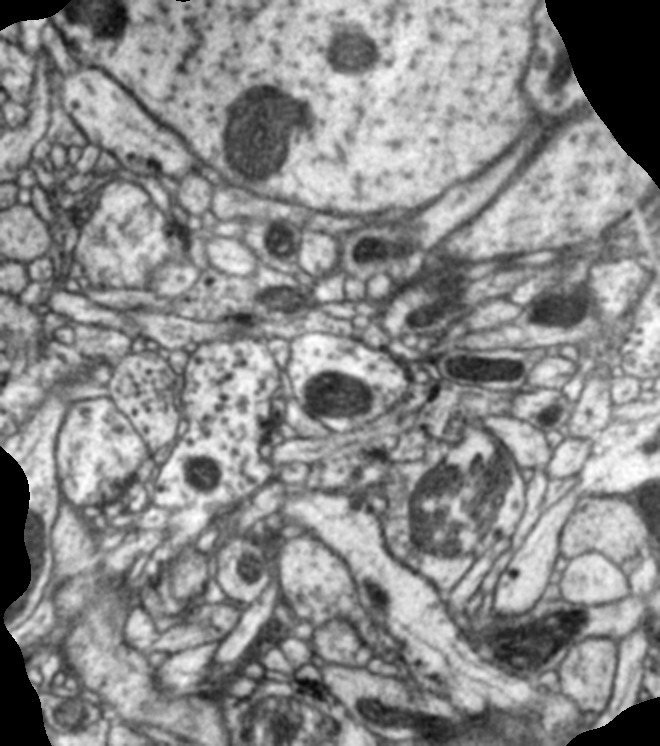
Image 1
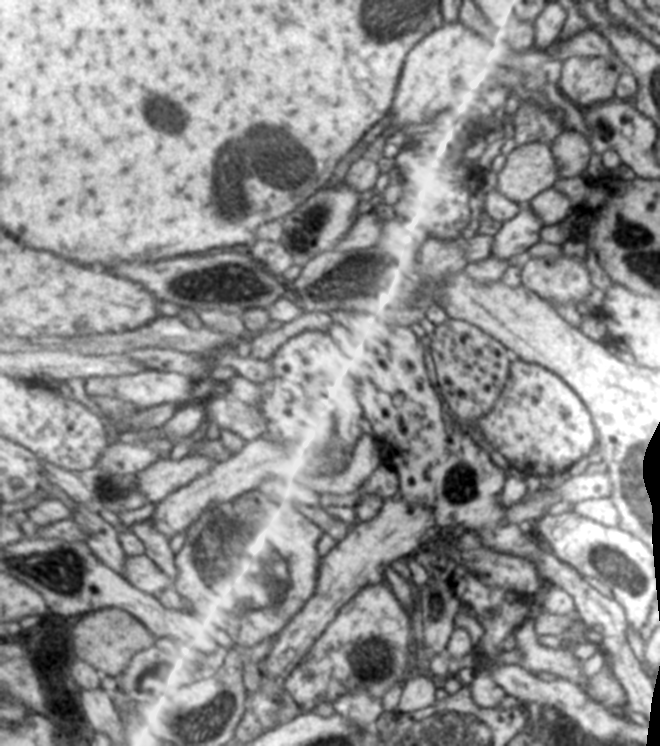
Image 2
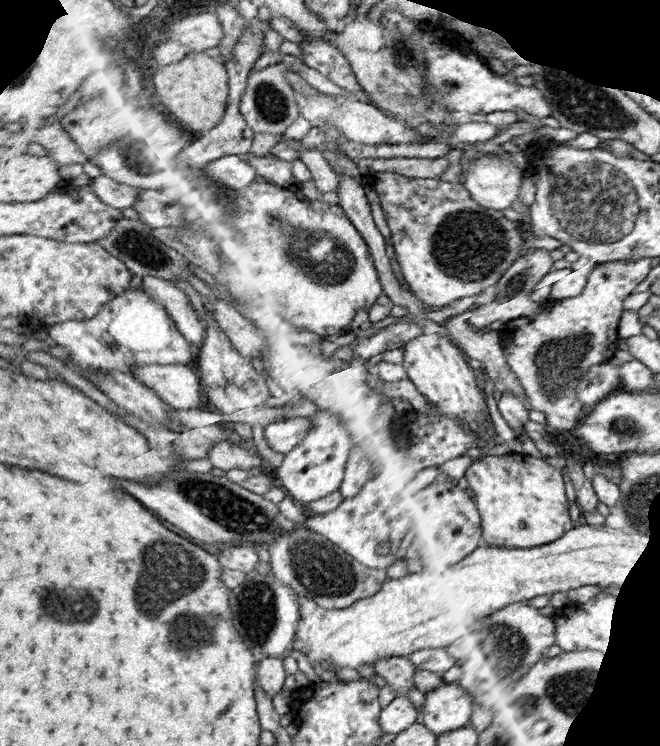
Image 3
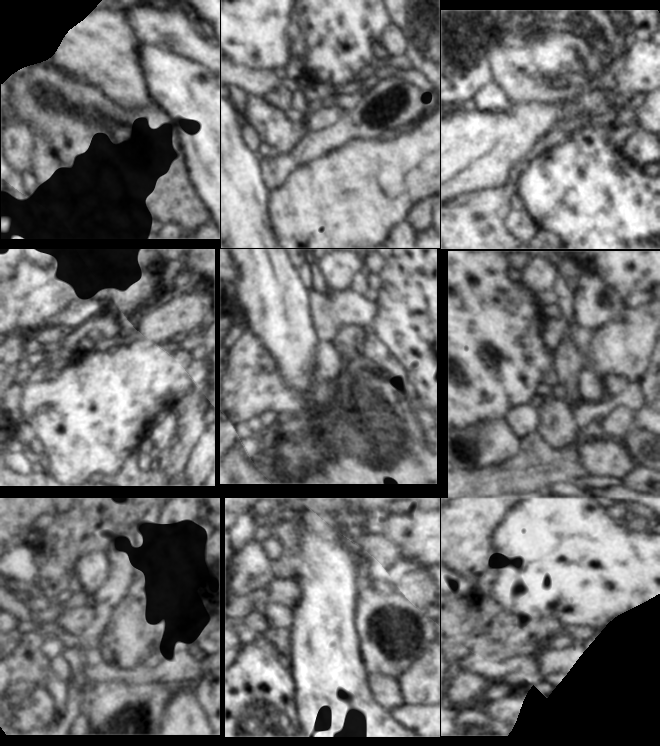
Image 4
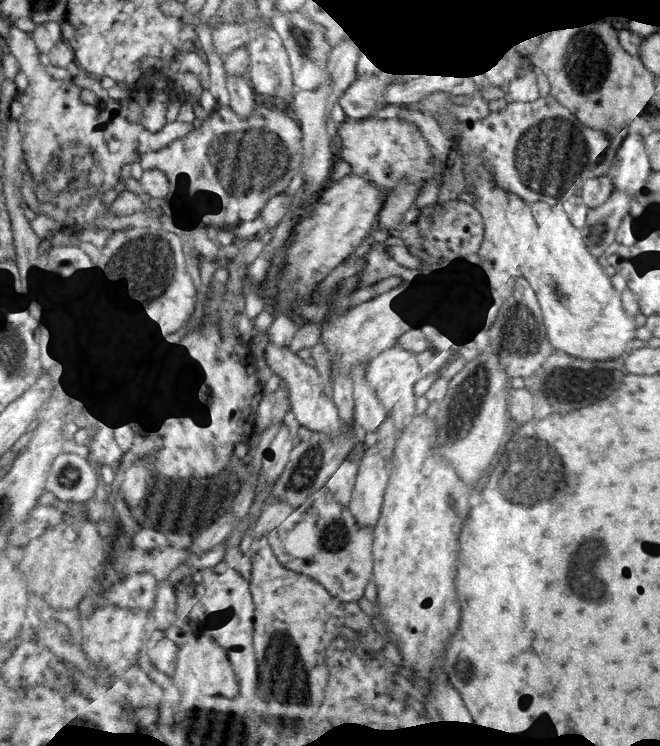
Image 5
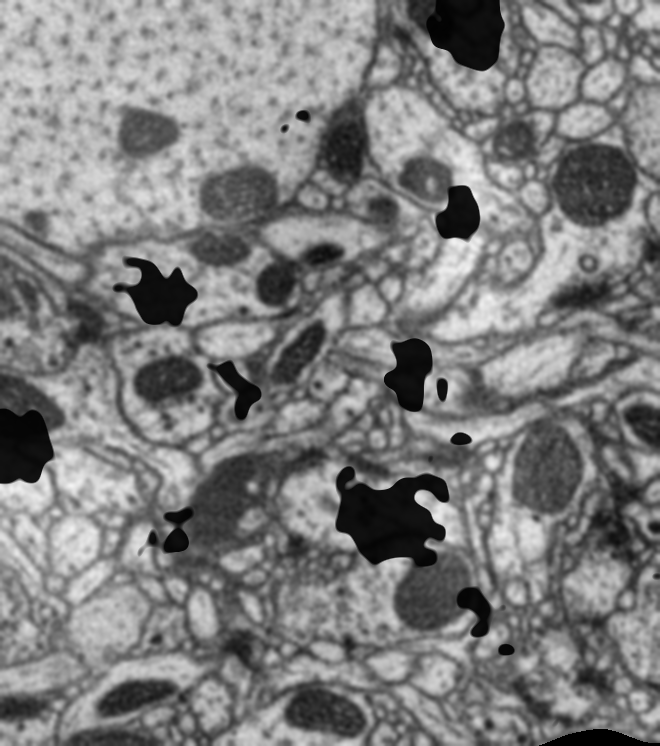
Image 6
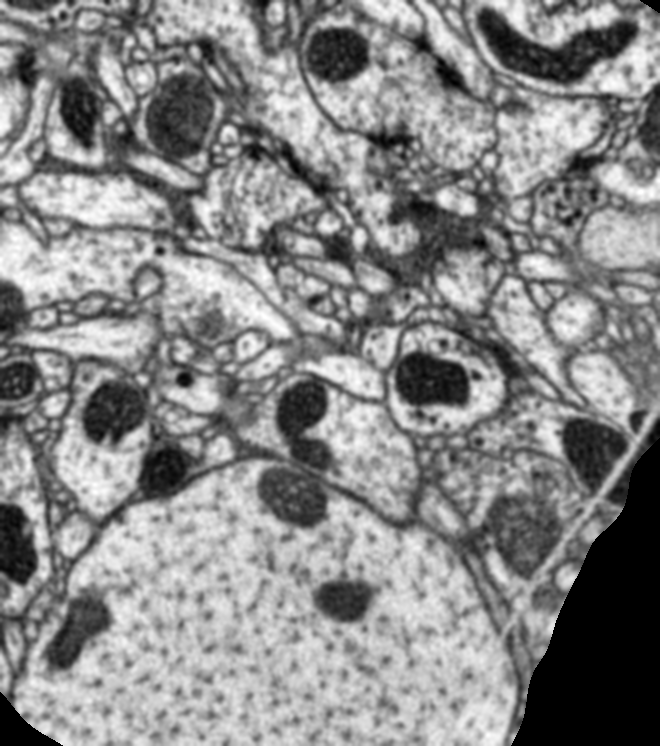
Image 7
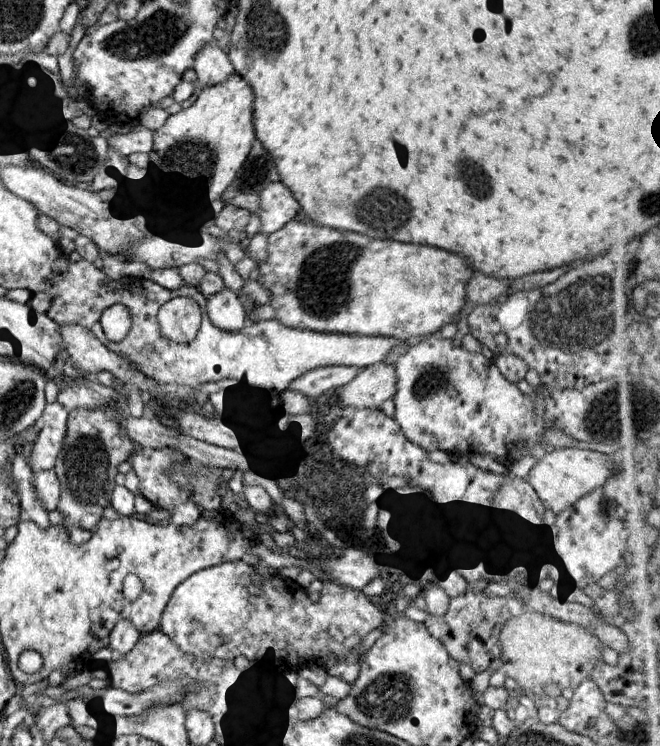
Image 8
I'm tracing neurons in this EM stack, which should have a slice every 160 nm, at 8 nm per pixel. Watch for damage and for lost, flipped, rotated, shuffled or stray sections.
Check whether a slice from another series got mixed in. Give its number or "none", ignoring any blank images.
4

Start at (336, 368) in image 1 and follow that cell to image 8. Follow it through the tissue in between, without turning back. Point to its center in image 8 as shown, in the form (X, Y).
(225, 309)

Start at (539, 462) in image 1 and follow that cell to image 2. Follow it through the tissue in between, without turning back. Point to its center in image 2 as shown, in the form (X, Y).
(223, 482)

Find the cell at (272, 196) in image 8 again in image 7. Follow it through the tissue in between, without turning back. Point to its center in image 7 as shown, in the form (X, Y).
(221, 451)

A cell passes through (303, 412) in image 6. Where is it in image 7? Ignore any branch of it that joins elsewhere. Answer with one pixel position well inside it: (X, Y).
(336, 271)

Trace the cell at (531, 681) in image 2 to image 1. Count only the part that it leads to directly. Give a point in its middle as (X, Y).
(253, 623)

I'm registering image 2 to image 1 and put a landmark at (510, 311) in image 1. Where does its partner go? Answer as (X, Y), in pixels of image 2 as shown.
(105, 380)

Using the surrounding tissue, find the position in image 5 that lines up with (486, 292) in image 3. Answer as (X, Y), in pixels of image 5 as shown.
(182, 240)

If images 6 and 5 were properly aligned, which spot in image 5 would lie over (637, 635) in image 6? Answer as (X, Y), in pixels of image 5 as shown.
(110, 55)

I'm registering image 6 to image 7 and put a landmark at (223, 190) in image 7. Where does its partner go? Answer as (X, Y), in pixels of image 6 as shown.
(481, 417)

